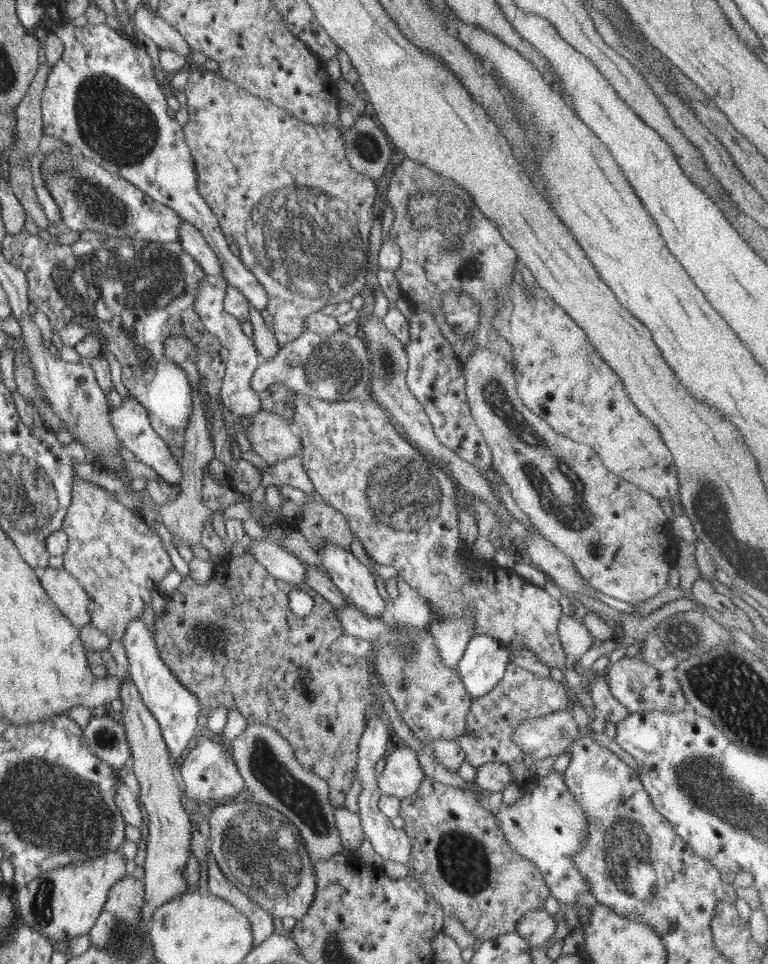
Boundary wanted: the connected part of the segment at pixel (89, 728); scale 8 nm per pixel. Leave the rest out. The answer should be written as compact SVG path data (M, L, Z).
M106 715L89 720L83 729L83 739L90 752L114 770L121 769L131 756L124 726Z

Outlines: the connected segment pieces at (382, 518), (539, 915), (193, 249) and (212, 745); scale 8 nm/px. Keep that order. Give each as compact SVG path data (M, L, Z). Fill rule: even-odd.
M296 393L296 396L294 396L294 426L297 428L298 436L301 438L303 467L310 477L314 488L328 501L329 505L346 516L351 531L360 539L367 554L376 562L377 567L383 569L386 566L393 566L398 572L397 575L405 579L410 586L414 587L435 608L438 619L461 617L463 615L462 610L470 607L475 610L475 625L473 630L471 630L473 636L490 635L494 637L502 645L502 648L508 650L509 663L512 663L515 652L528 650L534 653L543 664L546 664L559 676L560 669L563 666L568 667L566 664L569 661L563 652L563 646L557 631L559 618L564 614L559 600L554 599L544 589L530 584L512 569L501 567L495 562L486 564L486 560L476 558L470 548L465 548L465 544L459 539L458 530L458 525L460 525L458 499L461 490L452 476L448 476L444 468L438 465L438 461L434 460L431 456L423 454L414 444L404 440L396 433L394 425L390 424L389 418L385 413L384 408L369 397L326 402L326 400L322 401L319 398L317 399L304 393ZM437 544L443 544L443 551L440 554L435 551Z
M543 908L539 911L529 911L516 925L518 934L527 940L532 948L543 947L554 937L556 922Z
M182 220L179 224L179 242L182 248L203 268L206 275L223 276L217 254L193 224Z
M207 737L198 741L187 758L180 762L179 779L182 792L195 801L217 804L246 793L244 779L238 772L233 755L220 741L215 742L214 739Z

